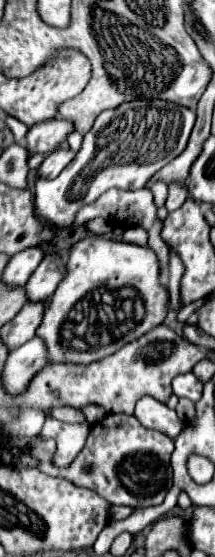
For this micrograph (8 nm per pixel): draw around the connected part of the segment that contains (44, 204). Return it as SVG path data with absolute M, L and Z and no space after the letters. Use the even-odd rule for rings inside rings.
M135 100L101 112L91 130L83 136L77 156L57 178L47 180L37 174L41 166L39 154L29 160L29 168L35 170L37 216L49 220L57 228L65 228L73 224L79 208L93 204L103 192L111 188L133 190L133 184L145 184L153 172L185 150L193 124L195 110L165 100Z

